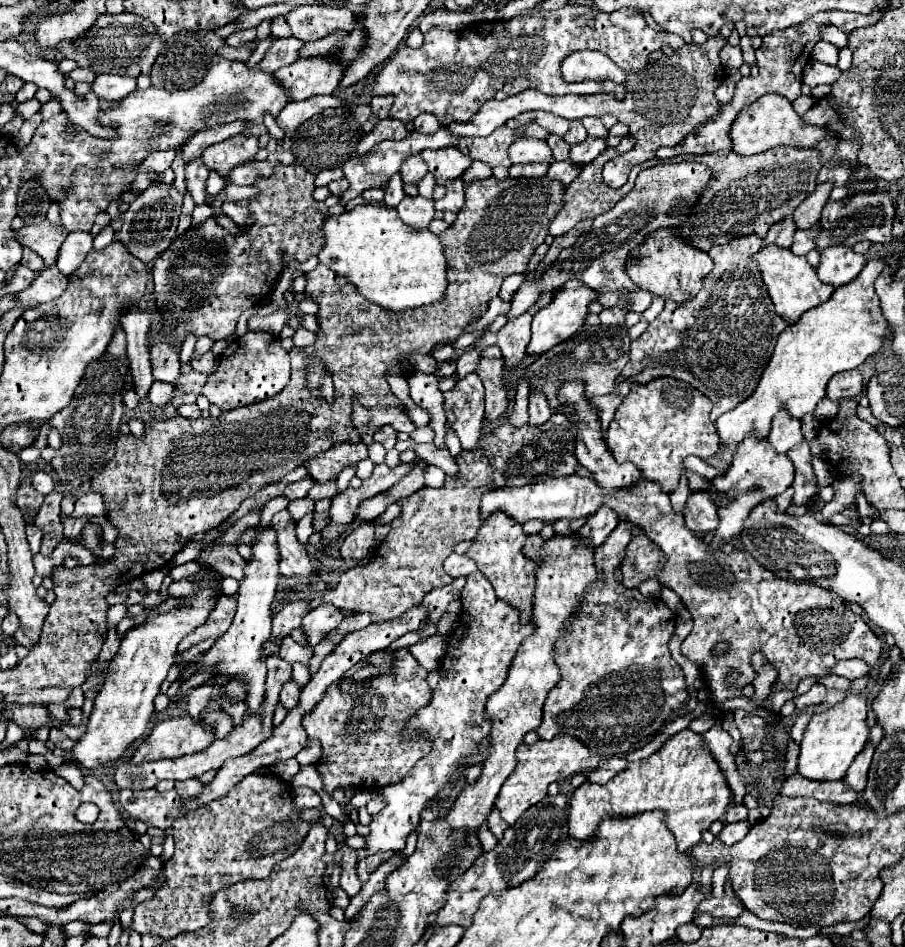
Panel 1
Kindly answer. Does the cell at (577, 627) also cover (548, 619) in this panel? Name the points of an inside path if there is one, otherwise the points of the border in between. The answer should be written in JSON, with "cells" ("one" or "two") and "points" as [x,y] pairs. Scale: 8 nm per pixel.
{"cells":"two","points":[[554,650],[556,642],[560,639],[560,634],[564,633],[566,620],[574,614],[582,600]]}

